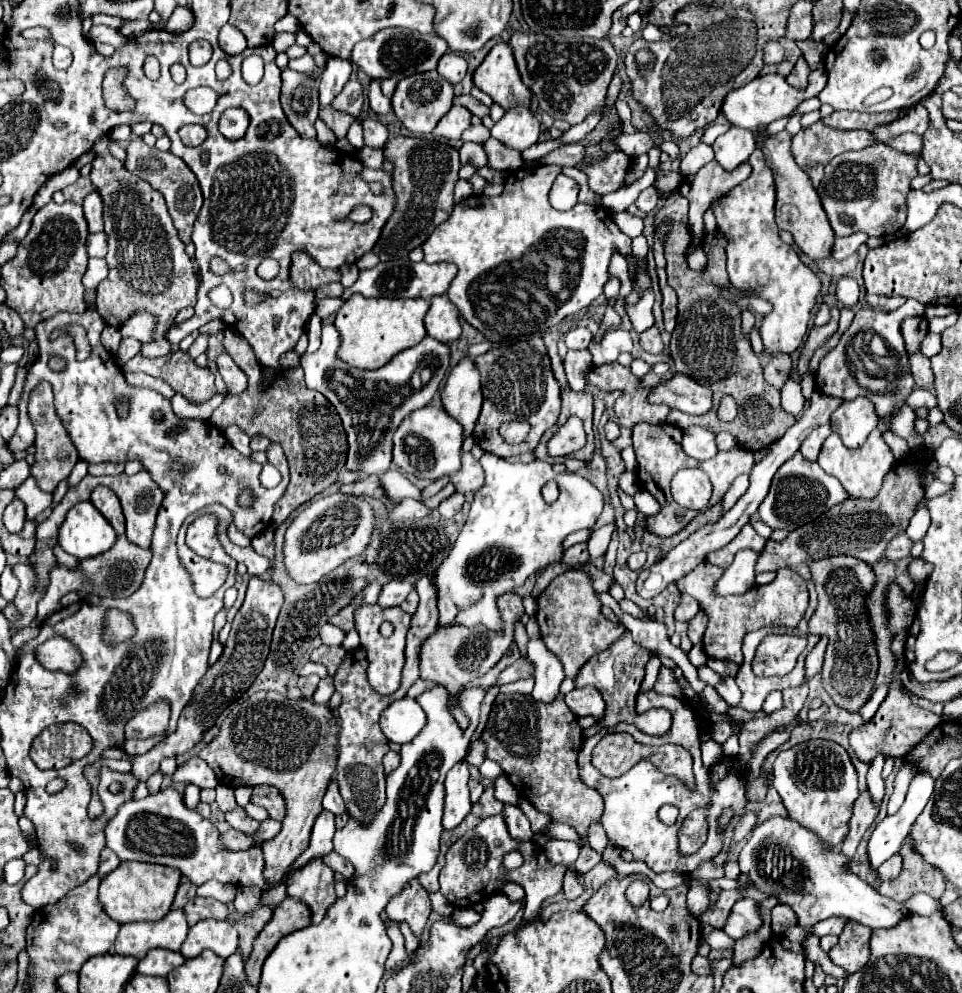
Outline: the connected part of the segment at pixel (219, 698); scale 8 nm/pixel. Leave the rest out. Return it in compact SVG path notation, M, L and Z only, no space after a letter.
M251 578L249 580L249 588L247 588L247 596L243 606L239 608L229 638L225 642L223 654L219 656L219 660L209 666L209 670L205 672L205 676L201 678L199 686L195 686L195 694L193 700L187 702L187 706L183 708L181 716L179 716L179 726L173 734L167 734L165 740L151 748L149 752L145 752L143 756L133 756L131 764L133 764L133 774L139 778L139 782L147 782L147 778L159 770L159 762L163 758L169 756L179 756L189 752L197 742L201 742L203 734L215 724L217 716L237 698L241 698L245 694L245 690L255 682L255 678L259 676L259 672L263 670L265 658L269 654L269 644L271 644L271 634L275 628L275 620L277 614L281 610L283 604L283 592L281 588L271 582L271 580L261 580L261 578Z

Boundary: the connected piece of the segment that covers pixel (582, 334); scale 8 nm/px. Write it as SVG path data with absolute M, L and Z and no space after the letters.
M573 328L571 332L565 334L565 346L569 350L583 350L589 346L593 334L587 328Z

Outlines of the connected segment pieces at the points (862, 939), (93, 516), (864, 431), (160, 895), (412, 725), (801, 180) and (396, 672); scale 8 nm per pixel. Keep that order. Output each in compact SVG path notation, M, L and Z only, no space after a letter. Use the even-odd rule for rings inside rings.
M849 922L845 932L839 935L838 944L829 950L831 962L841 966L847 974L859 972L869 962L869 936L871 928Z
M81 502L71 508L59 528L59 544L79 560L107 552L115 544L115 538L115 530L91 502Z
M863 396L851 402L843 402L831 414L831 430L841 436L847 448L859 448L875 426L877 426L875 408Z
M121 862L111 874L107 874L99 888L99 900L105 912L119 924L149 920L157 922L163 918L175 898L181 874L171 866L161 864L141 864L141 862Z
M405 696L401 700L391 702L391 706L383 710L379 724L389 742L405 744L421 732L425 724L425 712L415 700Z
M775 134L771 136L765 146L765 162L775 172L775 190L777 190L777 204L775 204L775 220L781 230L787 230L793 234L795 244L811 258L827 258L831 256L831 246L835 240L835 234L827 222L827 214L821 206L821 198L817 190L811 184L811 178L795 164L791 156L791 134Z
M359 604L355 608L355 630L359 632L361 648L365 650L367 662L369 662L367 664L367 680L381 695L389 695L399 686L401 668L405 662L406 635L409 630L406 628L406 624L409 626L409 622L411 622L411 616L407 616L401 608L381 608L379 604ZM379 616L383 616L383 622L389 621L393 624L393 634L389 638L383 638L379 634Z

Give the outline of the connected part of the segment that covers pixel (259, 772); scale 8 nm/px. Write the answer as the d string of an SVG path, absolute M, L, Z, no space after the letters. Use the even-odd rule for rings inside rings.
M255 692L247 704L239 706L225 718L217 738L211 744L207 744L199 754L215 770L219 784L225 784L229 788L271 784L283 794L287 802L287 816L282 821L282 829L271 842L265 842L261 846L265 856L265 878L271 882L271 888L283 882L287 866L291 866L291 862L295 862L295 858L309 846L313 822L323 810L321 808L323 794L335 774L337 734L339 734L339 722L329 706L319 706L307 698L293 700L277 692Z

